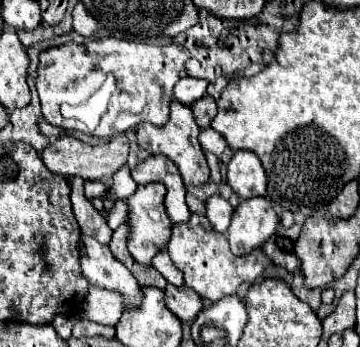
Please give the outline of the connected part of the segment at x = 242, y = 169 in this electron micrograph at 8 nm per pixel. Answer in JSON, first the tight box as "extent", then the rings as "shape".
{"extent":[228,151,266,199],"shape":[[[236,151],[228,163],[228,185],[240,199],[266,195],[266,173],[252,151]]]}

